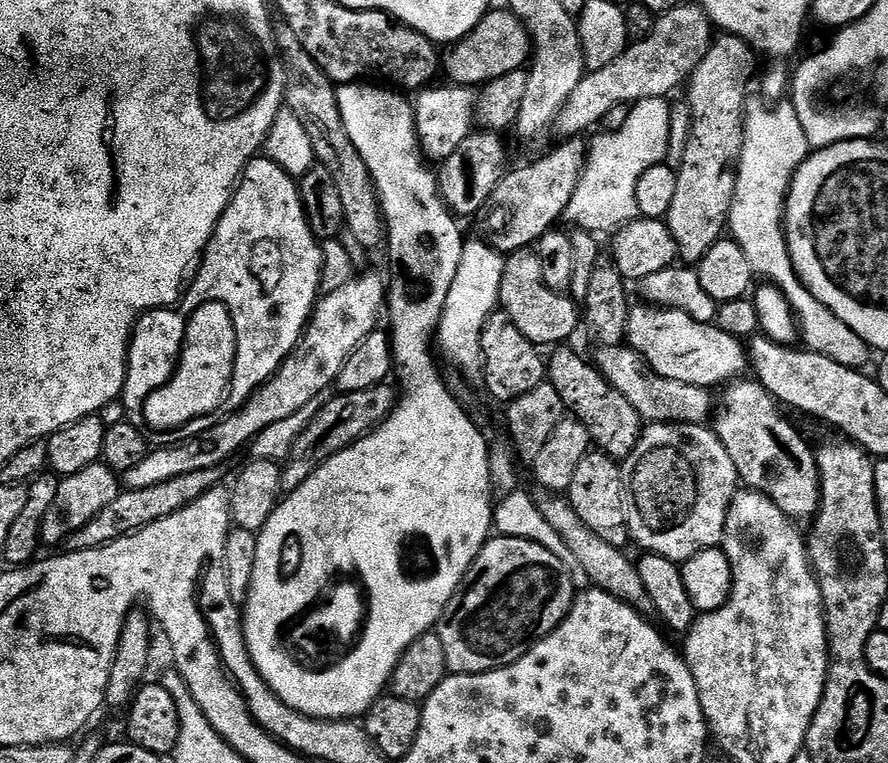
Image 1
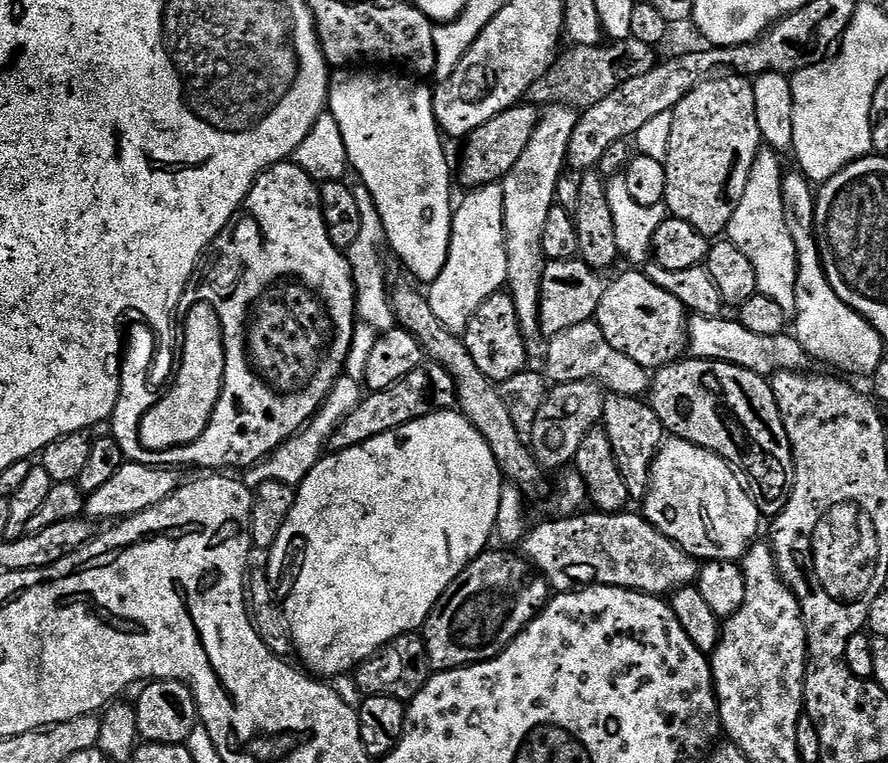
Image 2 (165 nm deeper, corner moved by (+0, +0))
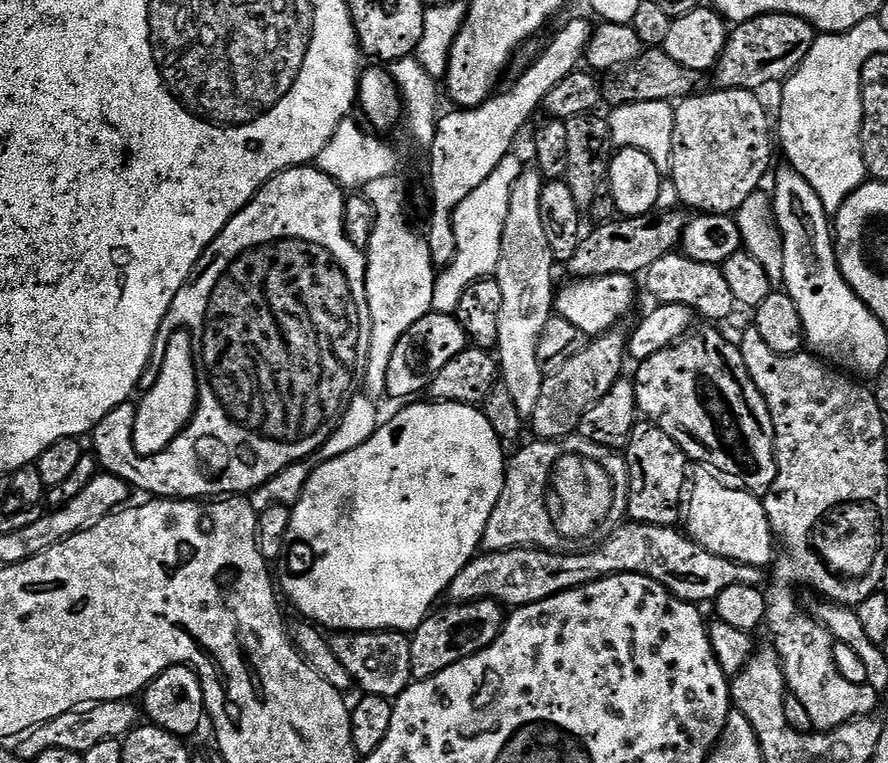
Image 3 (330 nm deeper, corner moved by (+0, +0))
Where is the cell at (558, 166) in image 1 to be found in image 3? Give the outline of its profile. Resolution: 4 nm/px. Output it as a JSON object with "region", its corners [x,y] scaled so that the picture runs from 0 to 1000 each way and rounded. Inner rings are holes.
{"region":[[[865,16],[861,21],[851,21],[838,31],[828,33],[819,43],[815,68],[804,88],[807,111],[843,118],[857,118],[864,110],[877,111],[896,93],[908,71],[912,71],[920,46],[913,26],[884,16]]]}

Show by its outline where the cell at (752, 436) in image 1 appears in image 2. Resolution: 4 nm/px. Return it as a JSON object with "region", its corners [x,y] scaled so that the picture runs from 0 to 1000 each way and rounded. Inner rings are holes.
{"region":[[[770,469],[738,484],[727,524],[734,531],[736,543],[741,543],[753,573],[776,577],[787,587],[800,590],[821,608],[832,611],[836,619],[838,612],[837,623],[846,636],[847,657],[854,663],[857,678],[872,679],[883,667],[885,658],[890,658],[896,603],[892,599],[892,581],[885,569],[874,518],[861,494],[849,490],[836,480],[827,480],[822,474]]]}

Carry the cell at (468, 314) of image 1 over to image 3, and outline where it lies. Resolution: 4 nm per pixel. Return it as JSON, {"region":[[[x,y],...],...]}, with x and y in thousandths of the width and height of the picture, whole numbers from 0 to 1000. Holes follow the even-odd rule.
{"region":[[[573,202],[565,207],[556,225],[532,254],[526,256],[509,278],[510,301],[515,317],[515,332],[510,341],[492,360],[486,392],[488,409],[512,412],[520,385],[534,370],[553,363],[563,342],[565,301],[570,296],[570,280],[574,280],[574,254],[579,239],[592,223],[592,215]]]}

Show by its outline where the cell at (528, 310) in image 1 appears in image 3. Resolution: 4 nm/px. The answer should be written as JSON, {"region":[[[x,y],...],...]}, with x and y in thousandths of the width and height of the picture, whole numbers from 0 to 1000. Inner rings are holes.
{"region":[[[769,277],[739,278],[727,283],[709,283],[693,286],[686,294],[671,299],[667,305],[654,313],[653,321],[643,341],[639,342],[641,351],[649,364],[666,364],[668,362],[686,362],[687,359],[705,359],[715,363],[716,356],[729,358],[741,338],[751,330],[762,329],[770,298],[775,295],[776,284]]]}

